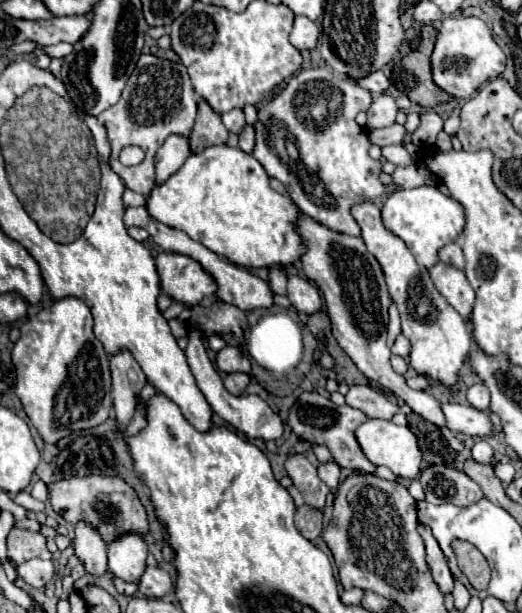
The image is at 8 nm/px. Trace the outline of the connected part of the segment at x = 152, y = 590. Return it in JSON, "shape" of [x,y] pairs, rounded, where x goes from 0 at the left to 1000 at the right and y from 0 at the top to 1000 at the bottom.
{"shape":[[[280,925],[264,945],[264,964],[276,974],[314,974],[330,961],[326,938],[307,925]]]}

